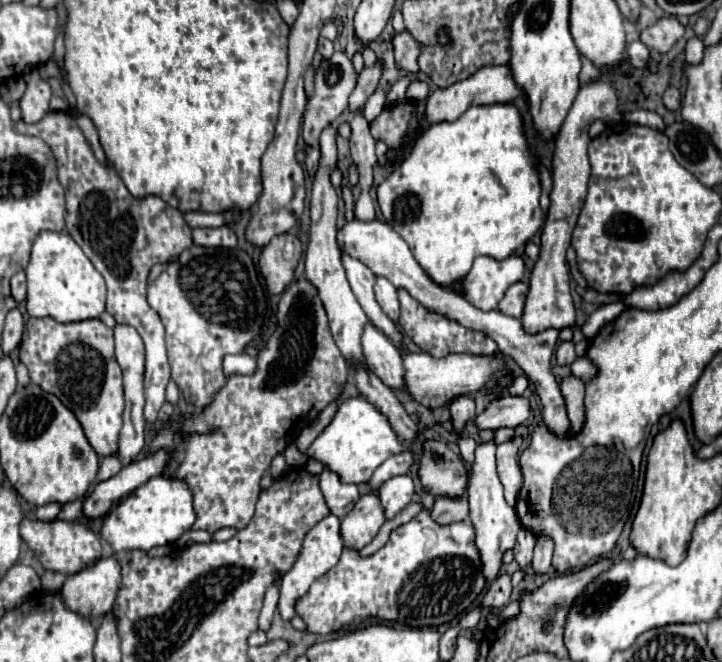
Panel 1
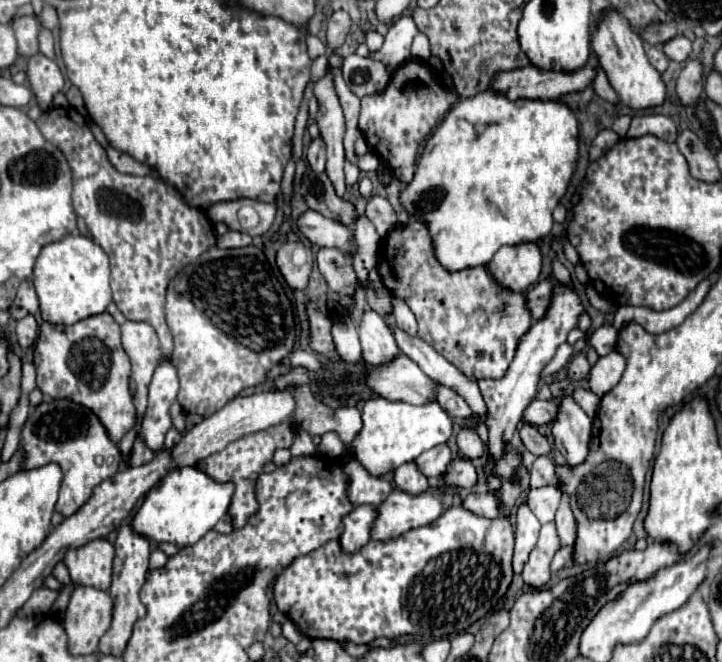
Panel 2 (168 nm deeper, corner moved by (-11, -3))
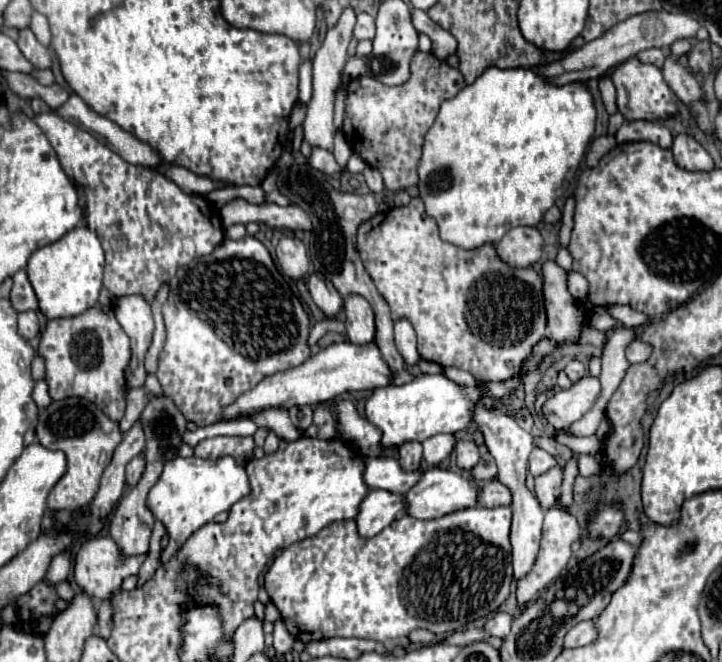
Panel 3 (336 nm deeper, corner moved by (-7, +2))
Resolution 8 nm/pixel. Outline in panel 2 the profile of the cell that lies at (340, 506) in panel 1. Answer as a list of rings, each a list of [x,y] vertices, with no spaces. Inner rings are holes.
[[[354,459],[344,465],[344,473],[348,475],[348,499],[352,499],[352,505],[372,503],[372,507],[378,507],[392,491],[388,481],[382,477],[372,477]]]

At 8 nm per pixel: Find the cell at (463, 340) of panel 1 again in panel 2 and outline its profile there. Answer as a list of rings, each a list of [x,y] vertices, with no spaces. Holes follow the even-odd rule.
[[[410,217],[406,227],[396,227],[378,245],[378,271],[392,295],[406,301],[418,321],[418,337],[432,345],[466,377],[500,379],[516,351],[520,337],[532,325],[524,293],[498,287],[486,267],[448,273],[434,257],[424,223]],[[496,301],[518,301],[518,311],[508,311]]]

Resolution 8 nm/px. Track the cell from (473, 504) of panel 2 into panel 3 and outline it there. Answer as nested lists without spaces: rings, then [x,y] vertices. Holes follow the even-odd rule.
[[[492,480],[492,482],[484,484],[482,496],[480,496],[480,506],[494,508],[494,506],[510,504],[510,502],[512,502],[512,492],[508,490],[508,486],[504,486],[498,480]]]

